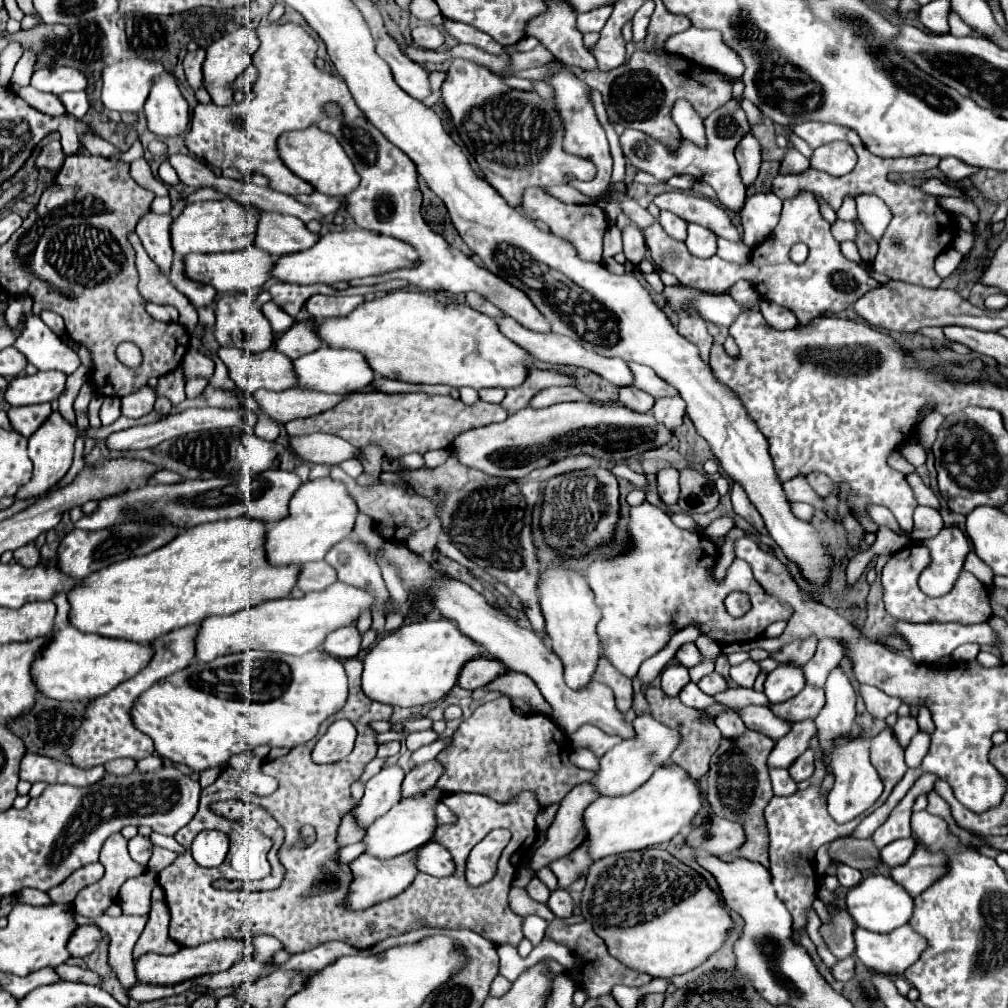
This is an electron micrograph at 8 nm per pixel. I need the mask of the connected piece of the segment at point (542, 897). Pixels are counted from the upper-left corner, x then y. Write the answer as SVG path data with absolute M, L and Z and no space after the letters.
M535 876L531 882L529 882L527 892L533 896L533 900L543 902L543 904L549 900L549 894L551 894L551 890L549 890L545 884L541 884L541 880L537 880L537 876Z

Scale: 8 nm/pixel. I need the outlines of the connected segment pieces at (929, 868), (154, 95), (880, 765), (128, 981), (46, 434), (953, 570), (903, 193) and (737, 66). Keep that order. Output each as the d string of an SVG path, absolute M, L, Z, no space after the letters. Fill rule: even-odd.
M925 846L917 848L917 852L909 858L907 864L895 866L891 870L891 878L899 882L907 892L919 896L937 882L947 872L947 858L943 852L931 852Z
M165 72L157 78L143 108L147 130L161 138L183 136L189 124L189 104L181 96L175 78Z
M885 728L881 734L877 734L869 742L869 750L871 750L871 764L881 776L885 786L883 794L875 802L875 808L879 808L887 800L895 784L901 780L901 776L907 772L907 764L903 760L903 748L897 744L891 728Z
M75 914L77 926L93 924L101 928L109 936L108 963L117 974L123 988L129 988L137 982L133 972L133 946L139 940L147 918L145 916L99 916L97 920L85 920L83 916Z
M53 412L47 418L47 422L29 438L27 454L33 462L33 478L29 480L29 484L25 484L25 488L19 488L19 492L15 494L15 500L29 500L29 498L37 498L37 496L43 496L45 492L49 492L71 468L75 440L77 440L77 434L73 430L73 426L59 412Z
M952 526L929 540L919 540L919 544L929 548L931 562L919 576L918 585L927 596L945 596L963 570L963 560L971 550L969 542L958 527Z
M803 122L793 126L793 132L803 138L811 148L823 146L833 140L847 140L853 144L855 152L859 154L859 162L855 170L847 176L829 176L829 174L808 168L805 172L796 175L778 175L771 182L771 190L779 198L793 198L799 192L811 192L811 194L821 194L825 202L831 204L833 210L839 210L845 194L851 194L853 198L859 194L875 194L879 196L889 210L893 212L893 222L887 226L883 240L881 240L881 256L877 256L871 262L871 268L877 270L879 274L885 274L893 280L903 280L911 284L927 288L937 288L942 279L934 269L935 258L953 242L953 220L949 212L945 212L937 200L919 188L907 186L907 184L893 184L887 178L887 174L907 174L907 172L925 172L931 170L939 164L937 156L911 156L911 158L879 158L873 156L863 144L857 132L845 126L835 126L835 124L823 124L823 122ZM885 176L885 178L881 178Z
M691 26L677 36L669 36L663 48L671 54L685 56L711 70L719 70L735 78L741 78L745 70L739 54L721 40L721 34L717 30L699 30Z

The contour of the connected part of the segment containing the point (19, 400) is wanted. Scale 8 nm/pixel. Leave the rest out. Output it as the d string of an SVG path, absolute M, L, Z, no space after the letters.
M49 370L37 372L33 376L17 376L9 382L5 398L11 406L29 406L53 402L65 392L67 374Z

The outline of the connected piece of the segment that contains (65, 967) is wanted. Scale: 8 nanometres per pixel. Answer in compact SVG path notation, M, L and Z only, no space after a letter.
M61 964L55 968L55 972L61 976L61 980L69 982L85 982L85 984L99 984L101 976L89 968L77 968L71 964Z

